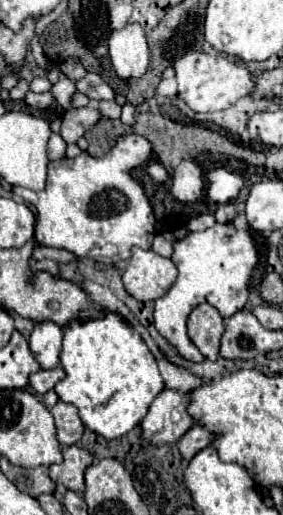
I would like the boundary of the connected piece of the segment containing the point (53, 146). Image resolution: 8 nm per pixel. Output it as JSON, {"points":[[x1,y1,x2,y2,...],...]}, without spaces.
{"points":[[52,133,47,146,48,158,53,161,53,159,65,157,65,149,67,149,67,143,63,141,63,137,57,133]]}

